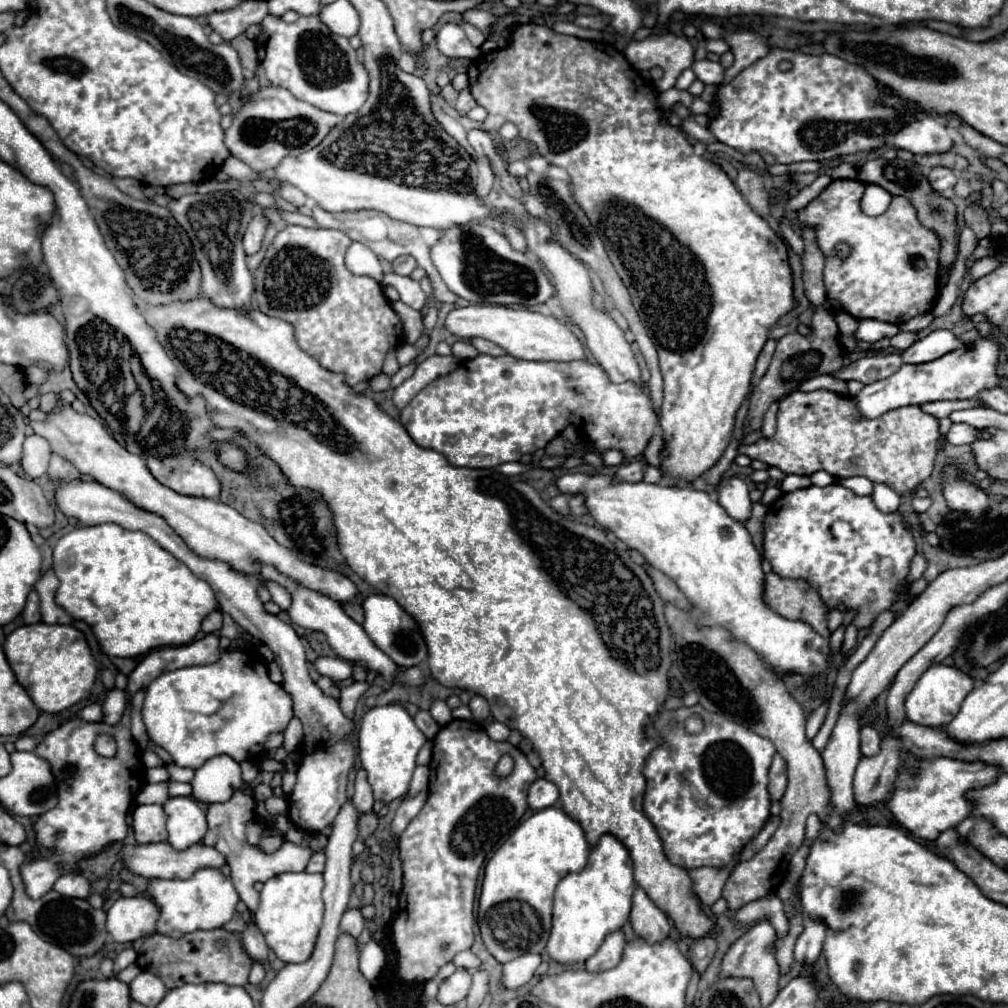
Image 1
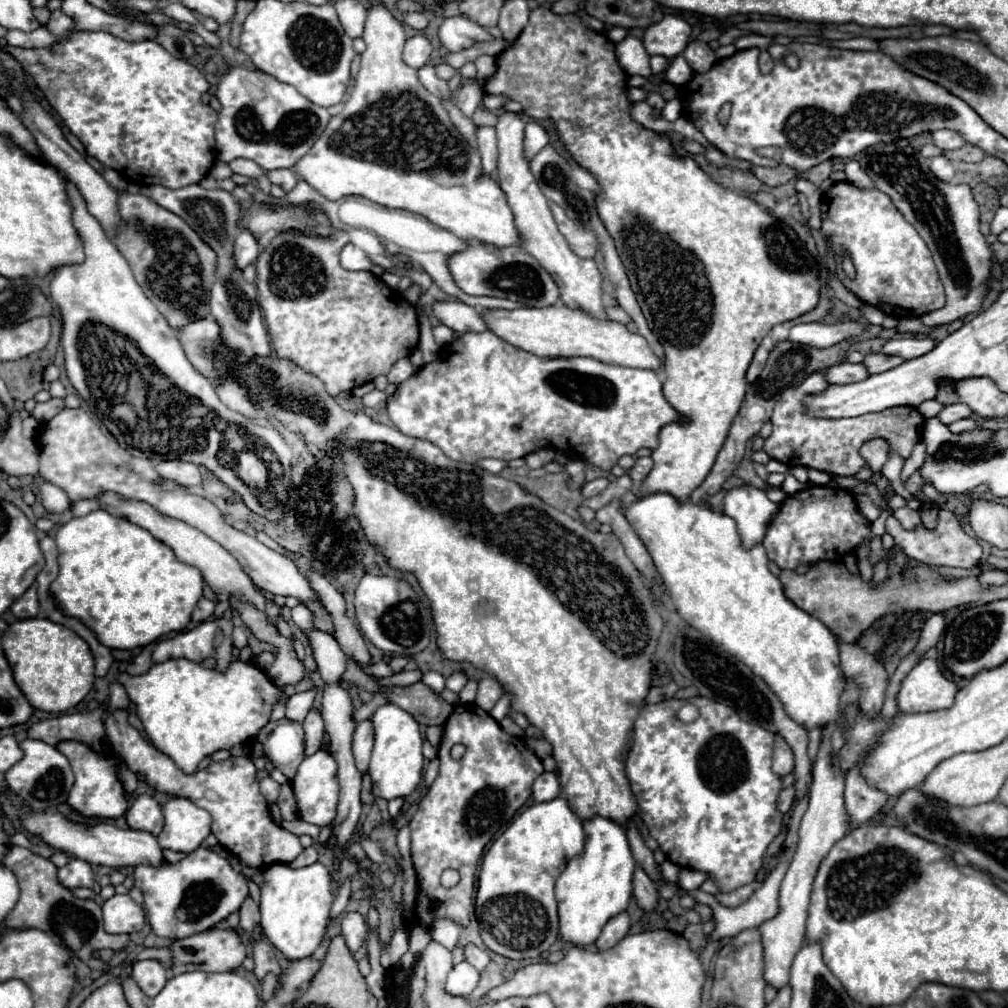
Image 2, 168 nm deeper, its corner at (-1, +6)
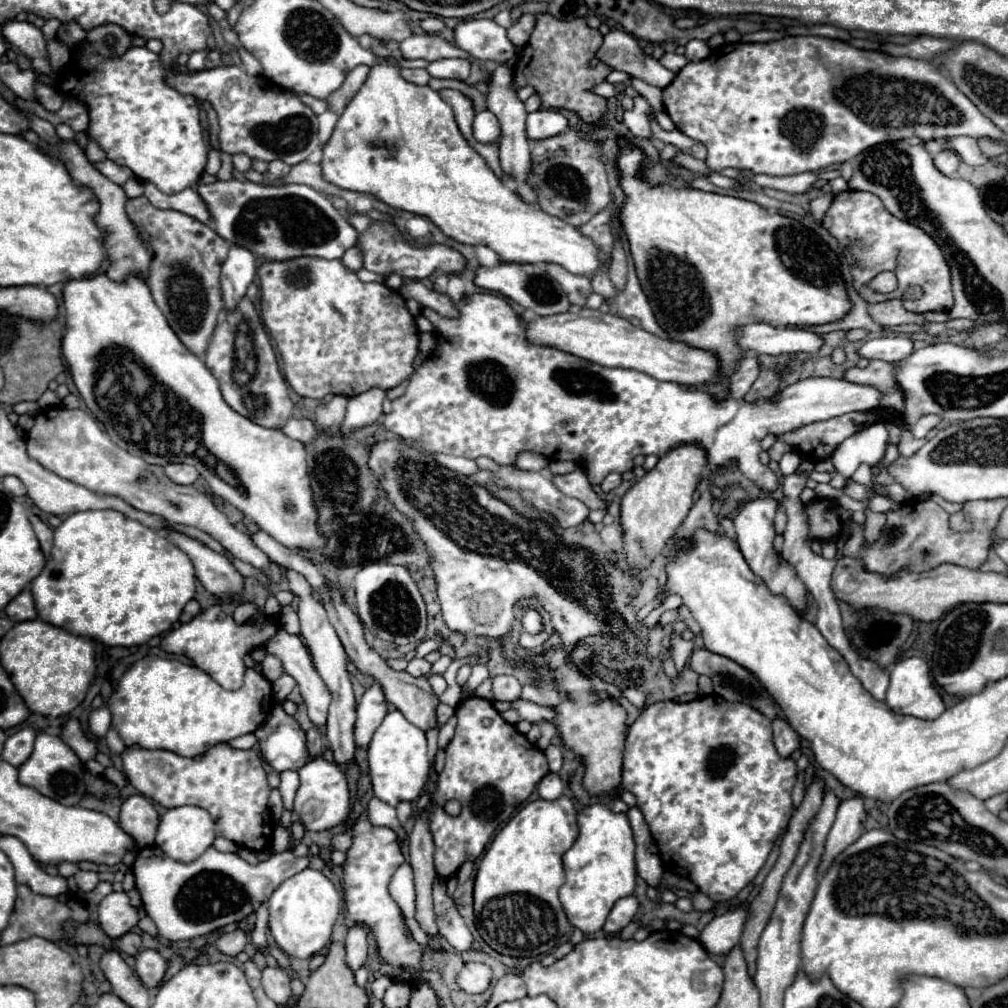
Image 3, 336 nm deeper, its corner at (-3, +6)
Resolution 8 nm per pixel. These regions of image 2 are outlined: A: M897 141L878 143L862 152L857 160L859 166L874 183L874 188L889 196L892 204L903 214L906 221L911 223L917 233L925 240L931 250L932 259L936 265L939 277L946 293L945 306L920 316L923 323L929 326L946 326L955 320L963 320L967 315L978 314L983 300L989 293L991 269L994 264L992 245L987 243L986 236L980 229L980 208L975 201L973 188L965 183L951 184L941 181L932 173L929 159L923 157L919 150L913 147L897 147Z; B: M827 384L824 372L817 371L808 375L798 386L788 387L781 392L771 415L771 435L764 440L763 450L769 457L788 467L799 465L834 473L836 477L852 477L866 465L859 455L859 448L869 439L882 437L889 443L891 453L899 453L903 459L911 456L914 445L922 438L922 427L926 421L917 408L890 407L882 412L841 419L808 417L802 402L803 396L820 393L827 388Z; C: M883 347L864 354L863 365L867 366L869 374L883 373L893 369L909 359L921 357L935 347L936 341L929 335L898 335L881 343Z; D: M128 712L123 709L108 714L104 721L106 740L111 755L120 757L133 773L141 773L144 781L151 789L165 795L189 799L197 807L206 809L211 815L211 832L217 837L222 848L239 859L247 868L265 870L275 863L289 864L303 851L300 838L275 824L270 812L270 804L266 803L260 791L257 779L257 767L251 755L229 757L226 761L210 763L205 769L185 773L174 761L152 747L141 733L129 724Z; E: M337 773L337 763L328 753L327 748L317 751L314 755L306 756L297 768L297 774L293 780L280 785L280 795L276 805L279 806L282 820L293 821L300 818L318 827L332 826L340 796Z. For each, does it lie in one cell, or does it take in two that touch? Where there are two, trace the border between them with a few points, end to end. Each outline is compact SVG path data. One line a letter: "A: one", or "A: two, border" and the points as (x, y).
A: one
B: one
C: two, border (878, 350), (885, 354), (898, 355), (906, 359)
D: one
E: two, border (290, 782), (294, 800), (298, 817)

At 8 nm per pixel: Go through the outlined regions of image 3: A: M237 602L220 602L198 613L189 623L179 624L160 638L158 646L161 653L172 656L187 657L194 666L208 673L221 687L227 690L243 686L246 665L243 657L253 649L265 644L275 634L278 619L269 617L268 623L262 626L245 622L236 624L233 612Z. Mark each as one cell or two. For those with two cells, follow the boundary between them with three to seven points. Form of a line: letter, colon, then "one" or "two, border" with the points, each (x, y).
A: one

